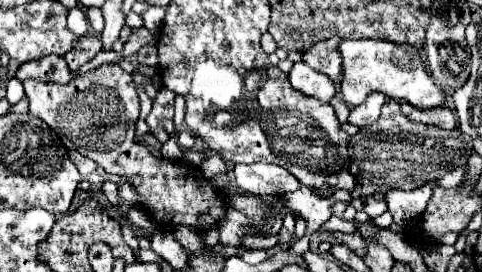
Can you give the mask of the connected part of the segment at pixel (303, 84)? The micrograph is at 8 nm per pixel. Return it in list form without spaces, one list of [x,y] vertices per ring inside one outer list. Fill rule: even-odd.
[[[304,61],[294,63],[288,77],[290,77],[290,83],[296,91],[300,91],[308,97],[314,97],[322,103],[330,103],[330,99],[336,95],[336,87],[334,87],[332,79],[328,75],[322,75],[322,73],[314,71]]]

